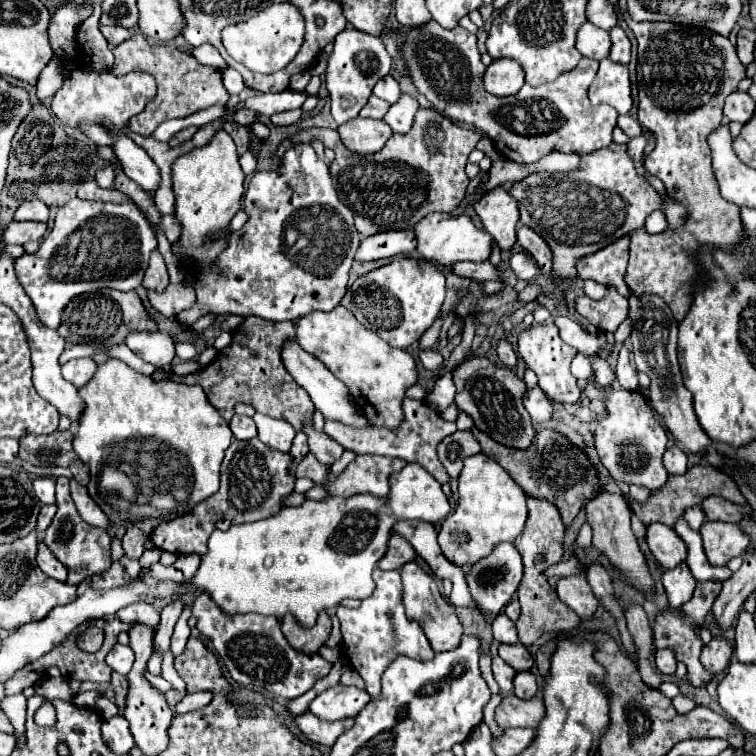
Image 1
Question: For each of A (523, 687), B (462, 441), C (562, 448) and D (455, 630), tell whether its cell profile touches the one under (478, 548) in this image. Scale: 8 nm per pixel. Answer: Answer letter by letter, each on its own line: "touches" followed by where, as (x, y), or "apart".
A: apart
B: touches (463, 462)
C: touches (506, 472)
D: apart

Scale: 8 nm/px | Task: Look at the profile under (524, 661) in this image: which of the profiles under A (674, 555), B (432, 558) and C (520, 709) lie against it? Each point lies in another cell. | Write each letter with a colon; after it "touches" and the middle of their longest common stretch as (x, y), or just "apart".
A: apart
B: apart
C: apart

